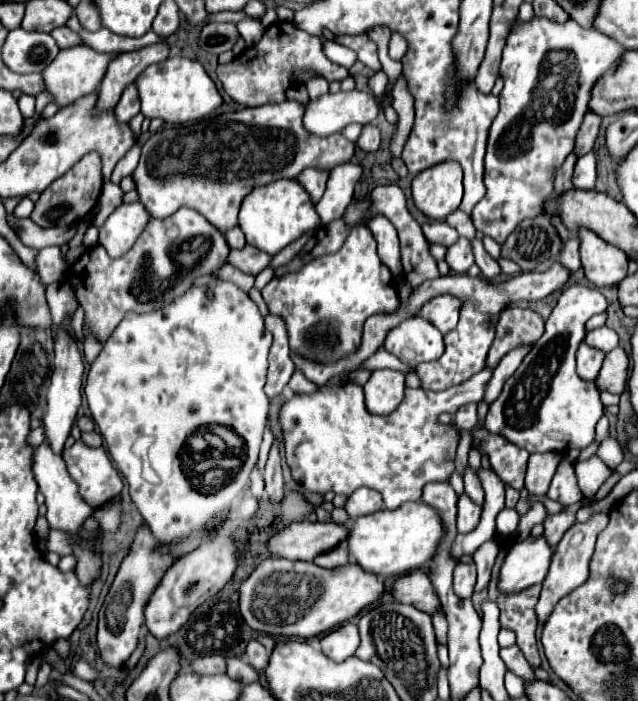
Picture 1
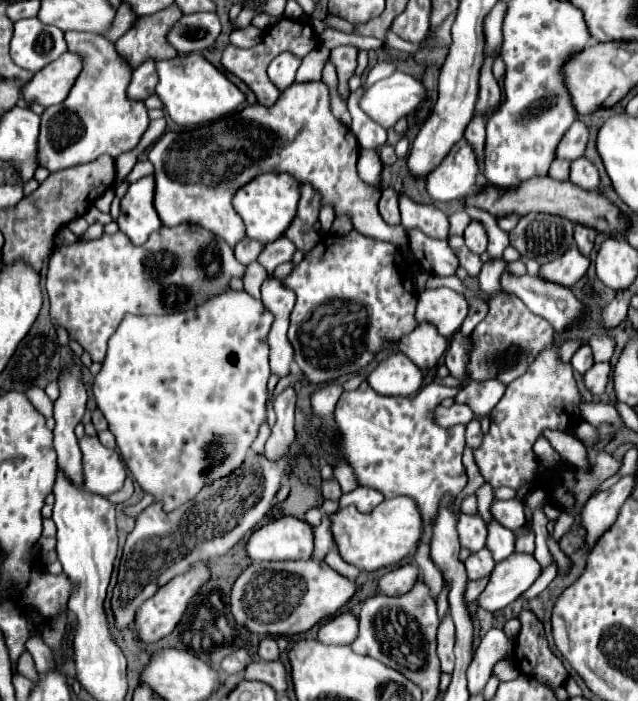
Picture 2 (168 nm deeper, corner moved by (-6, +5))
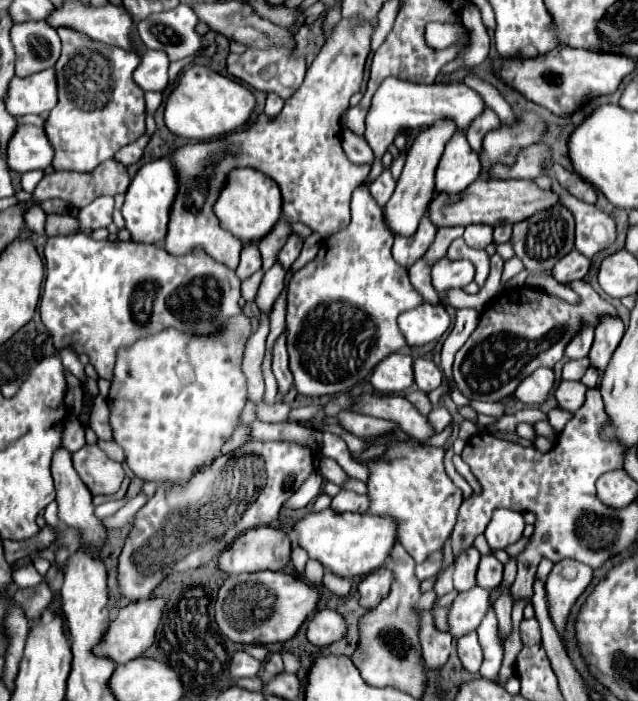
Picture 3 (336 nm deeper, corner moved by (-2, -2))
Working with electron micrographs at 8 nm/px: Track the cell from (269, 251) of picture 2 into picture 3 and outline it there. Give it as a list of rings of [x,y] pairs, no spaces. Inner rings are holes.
[[[292,233],[292,237],[288,237],[286,245],[282,247],[282,251],[278,255],[278,261],[282,263],[284,269],[290,269],[290,265],[298,259],[300,249],[302,249],[302,243],[304,243],[304,239],[298,233]]]

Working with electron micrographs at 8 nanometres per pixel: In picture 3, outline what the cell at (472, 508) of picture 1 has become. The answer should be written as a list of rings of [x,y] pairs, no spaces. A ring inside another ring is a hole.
[[[476,547],[466,549],[456,559],[456,571],[454,571],[454,589],[458,593],[464,593],[472,587],[476,587],[476,565],[480,563],[480,553]]]

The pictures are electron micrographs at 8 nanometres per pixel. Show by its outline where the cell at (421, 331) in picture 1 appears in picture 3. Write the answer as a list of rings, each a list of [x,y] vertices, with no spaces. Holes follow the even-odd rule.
[[[426,357],[414,359],[414,377],[418,389],[424,393],[430,393],[442,385],[442,371],[434,365],[434,361]]]

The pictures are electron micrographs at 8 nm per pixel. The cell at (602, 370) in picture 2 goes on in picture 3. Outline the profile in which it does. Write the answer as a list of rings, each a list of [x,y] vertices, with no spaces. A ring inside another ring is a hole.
[[[560,381],[560,385],[554,389],[554,397],[560,409],[574,413],[582,407],[586,391],[586,385],[582,385],[580,381]]]

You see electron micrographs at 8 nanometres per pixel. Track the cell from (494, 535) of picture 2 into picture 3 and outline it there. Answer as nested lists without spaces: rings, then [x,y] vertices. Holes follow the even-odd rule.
[[[504,589],[502,595],[496,599],[494,603],[494,609],[496,609],[496,617],[498,617],[498,623],[500,623],[500,633],[504,637],[504,641],[510,637],[512,633],[512,597],[510,597],[510,589]]]

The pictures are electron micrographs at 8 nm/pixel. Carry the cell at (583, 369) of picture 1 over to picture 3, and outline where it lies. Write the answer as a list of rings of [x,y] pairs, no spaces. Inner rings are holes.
[[[580,359],[580,361],[566,361],[566,363],[564,363],[564,367],[562,367],[562,379],[580,381],[588,367],[590,367],[588,359]]]

